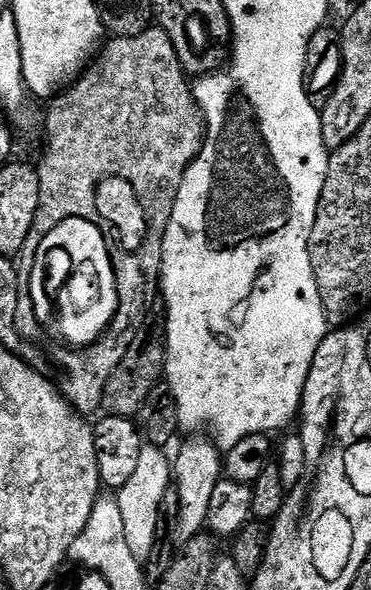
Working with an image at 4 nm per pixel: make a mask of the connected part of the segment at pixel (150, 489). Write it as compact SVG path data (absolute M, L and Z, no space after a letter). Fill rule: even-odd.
M141 446L138 465L130 481L126 481L124 487L119 488L115 496L118 509L122 509L122 522L126 529L126 545L130 545L130 553L142 565L147 564L152 552L157 550L156 534L160 524L160 506L162 497L170 490L170 484L174 479L174 467L164 456L165 452L159 447Z

